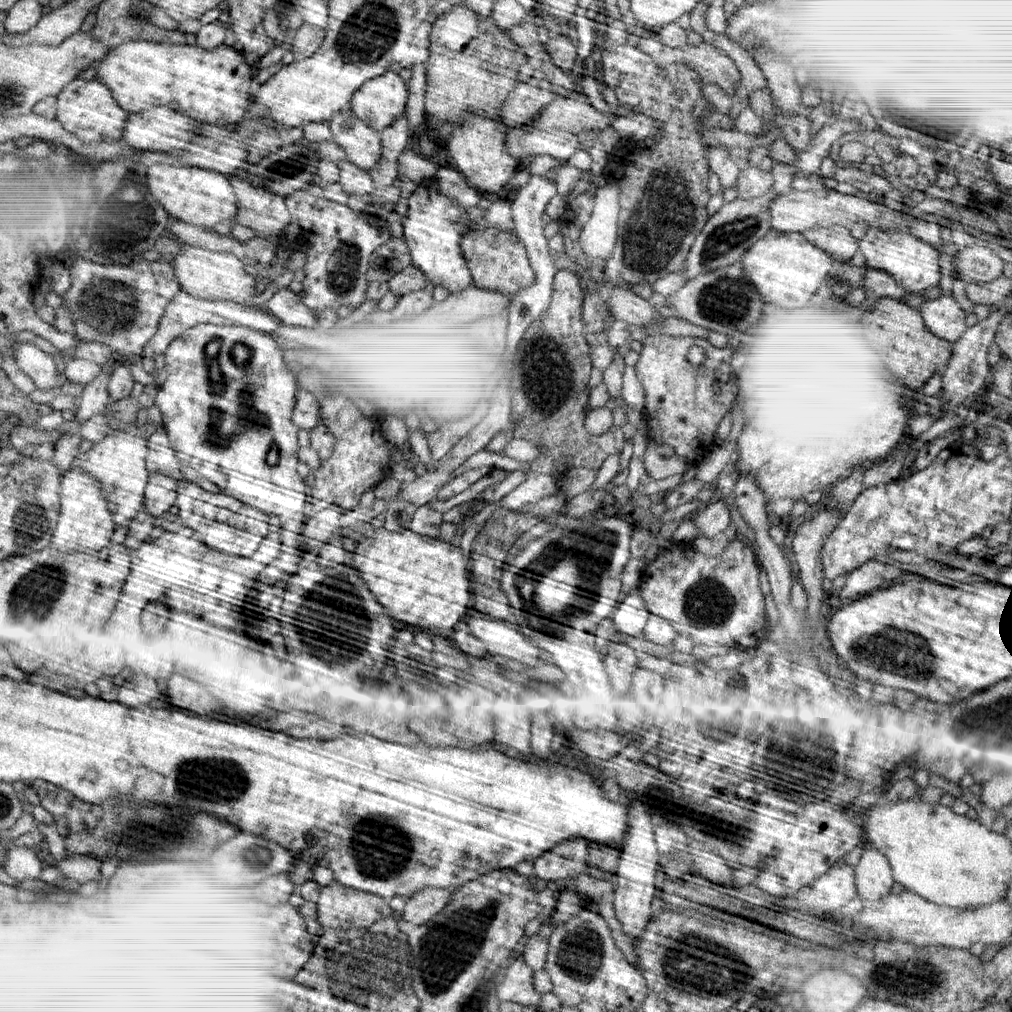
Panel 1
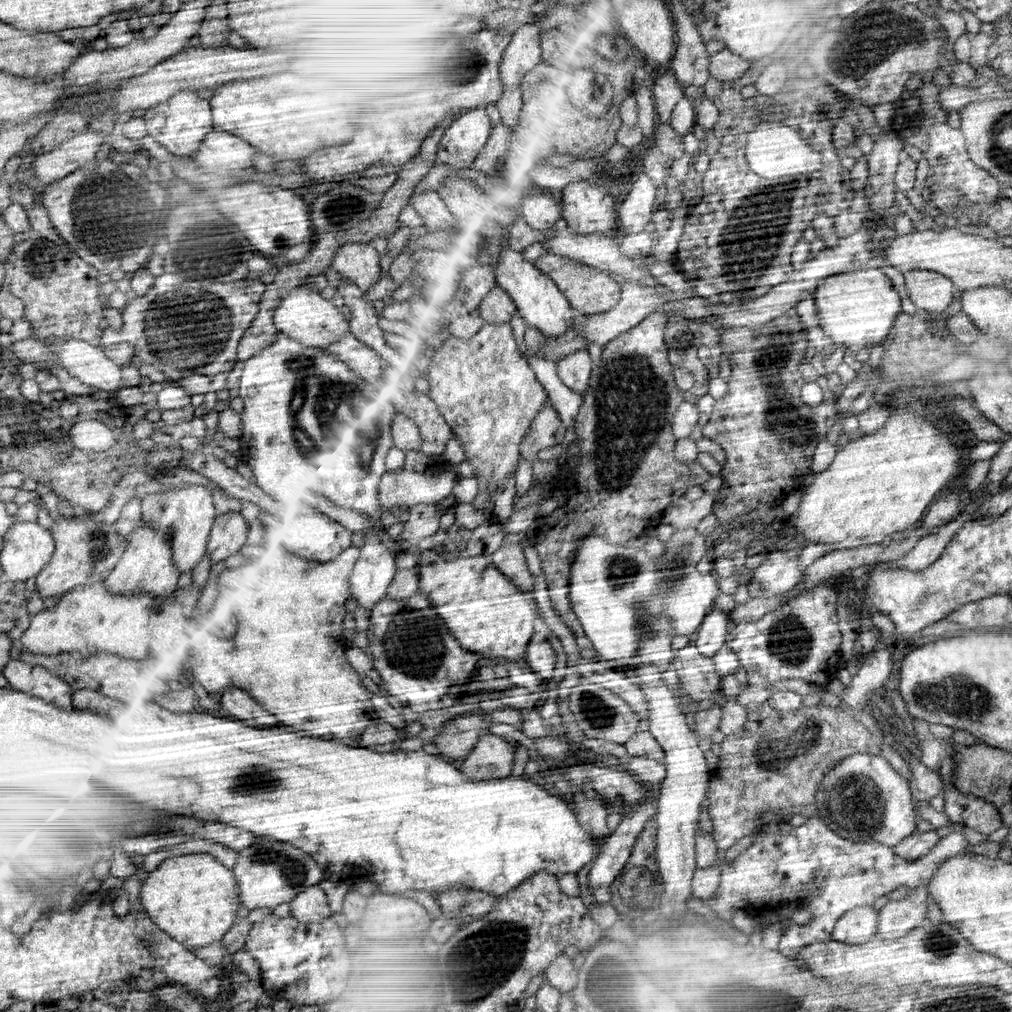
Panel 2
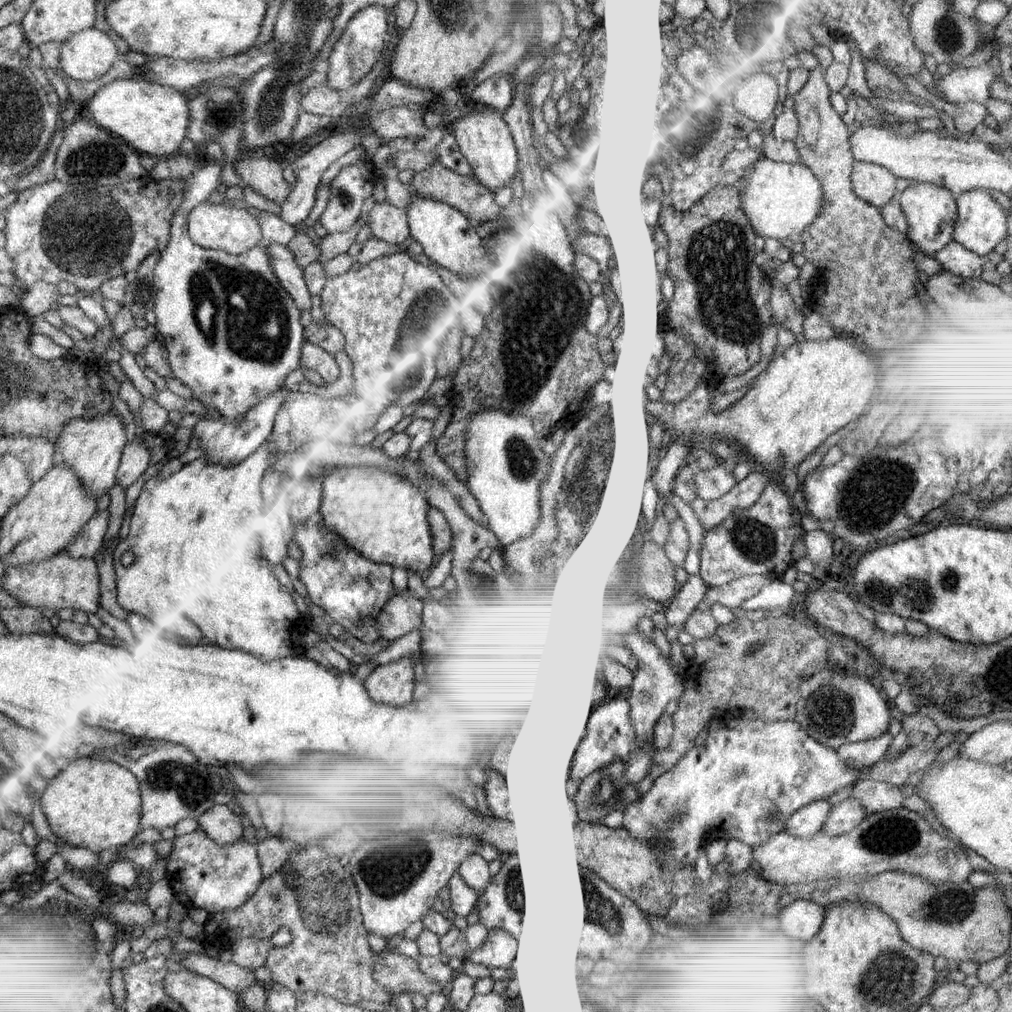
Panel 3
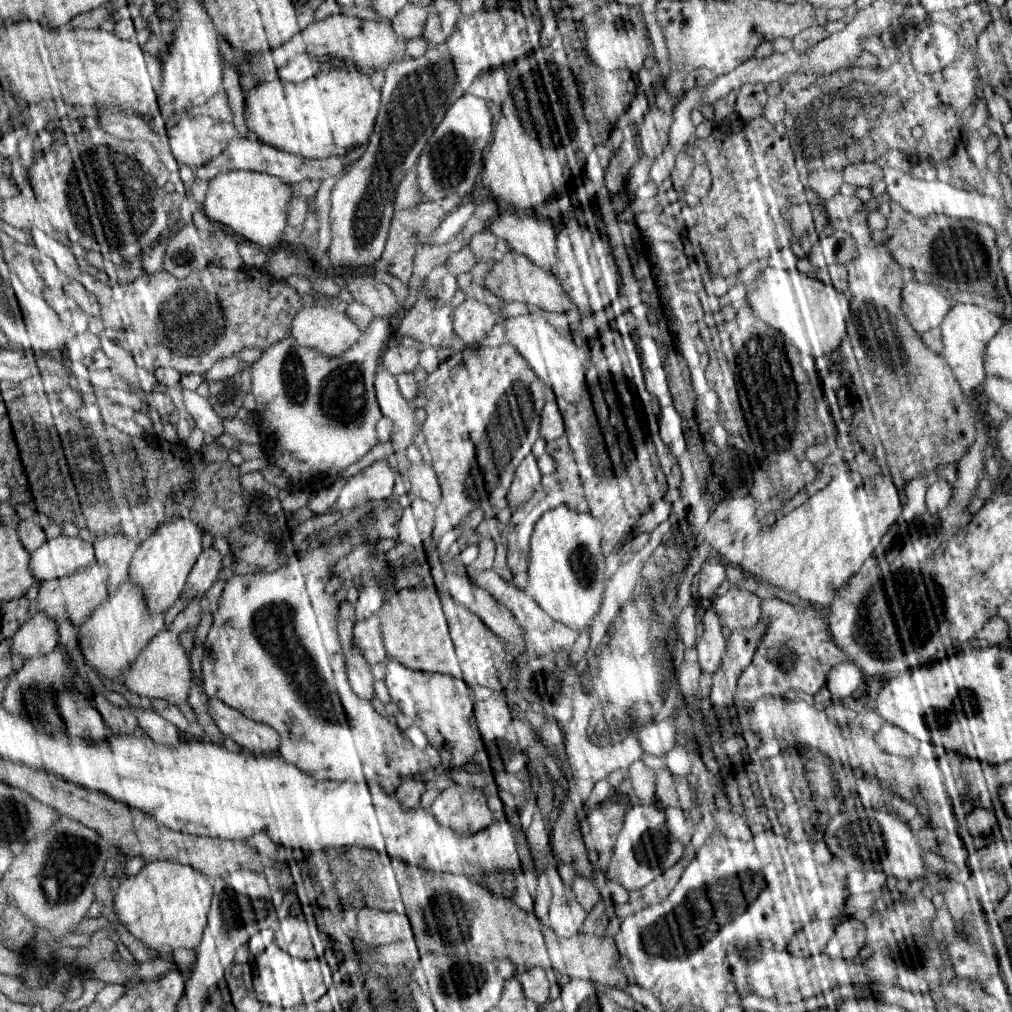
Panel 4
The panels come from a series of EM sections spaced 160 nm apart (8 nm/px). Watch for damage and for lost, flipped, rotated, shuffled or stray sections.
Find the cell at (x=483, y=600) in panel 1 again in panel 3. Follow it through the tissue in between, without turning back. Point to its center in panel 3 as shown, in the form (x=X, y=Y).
(x=537, y=359)

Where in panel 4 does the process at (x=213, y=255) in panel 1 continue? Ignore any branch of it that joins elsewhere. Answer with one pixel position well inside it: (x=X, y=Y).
(x=332, y=332)

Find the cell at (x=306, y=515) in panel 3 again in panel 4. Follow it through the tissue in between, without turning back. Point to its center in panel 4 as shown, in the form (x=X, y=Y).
(x=368, y=635)

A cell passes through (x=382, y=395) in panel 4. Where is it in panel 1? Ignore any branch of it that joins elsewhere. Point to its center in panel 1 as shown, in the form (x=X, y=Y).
(x=184, y=313)

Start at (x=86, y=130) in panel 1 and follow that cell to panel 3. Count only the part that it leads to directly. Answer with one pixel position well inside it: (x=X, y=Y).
(x=68, y=8)

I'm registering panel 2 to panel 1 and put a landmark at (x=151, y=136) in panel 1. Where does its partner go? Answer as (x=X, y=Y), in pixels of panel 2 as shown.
(x=242, y=161)

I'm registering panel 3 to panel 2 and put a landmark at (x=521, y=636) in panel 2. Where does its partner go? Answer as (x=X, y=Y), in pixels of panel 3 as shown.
(x=436, y=534)

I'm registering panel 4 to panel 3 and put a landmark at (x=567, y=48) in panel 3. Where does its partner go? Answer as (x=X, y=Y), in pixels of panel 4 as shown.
(x=677, y=150)

